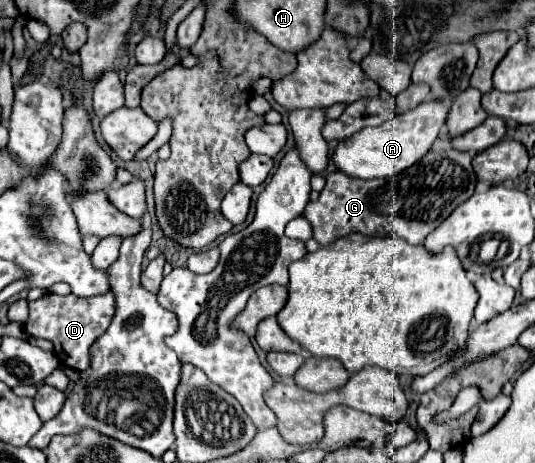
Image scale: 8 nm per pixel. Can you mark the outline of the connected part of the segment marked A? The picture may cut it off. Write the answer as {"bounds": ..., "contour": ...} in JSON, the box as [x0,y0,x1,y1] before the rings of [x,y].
{"bounds":[333,98,449,180],"contour":[[[431,98],[425,100],[421,106],[387,120],[381,126],[375,128],[367,126],[337,144],[333,154],[335,168],[351,178],[361,178],[361,180],[395,176],[401,170],[413,166],[413,162],[421,160],[429,152],[433,140],[439,136],[441,126],[445,124],[447,112],[449,112],[449,104],[445,100]]]}

